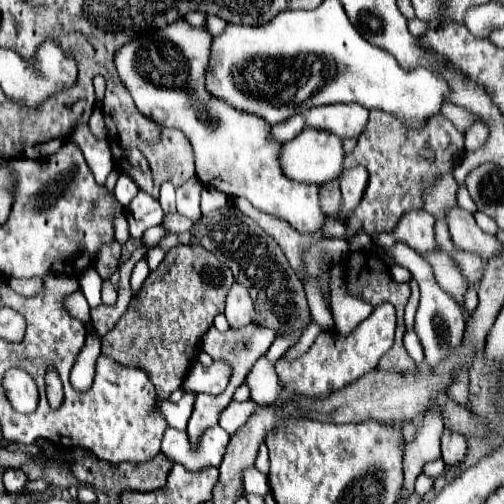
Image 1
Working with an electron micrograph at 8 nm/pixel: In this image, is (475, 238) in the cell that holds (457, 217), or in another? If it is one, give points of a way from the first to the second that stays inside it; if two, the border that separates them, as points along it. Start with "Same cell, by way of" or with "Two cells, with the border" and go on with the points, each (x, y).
Same cell, by way of (468, 226)

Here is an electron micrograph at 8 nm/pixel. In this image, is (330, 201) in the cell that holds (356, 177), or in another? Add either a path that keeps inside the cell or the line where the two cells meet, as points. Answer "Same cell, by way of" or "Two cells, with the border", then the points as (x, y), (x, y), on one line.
Two cells, with the border (338, 214), (339, 205), (341, 202), (341, 189), (339, 177)

